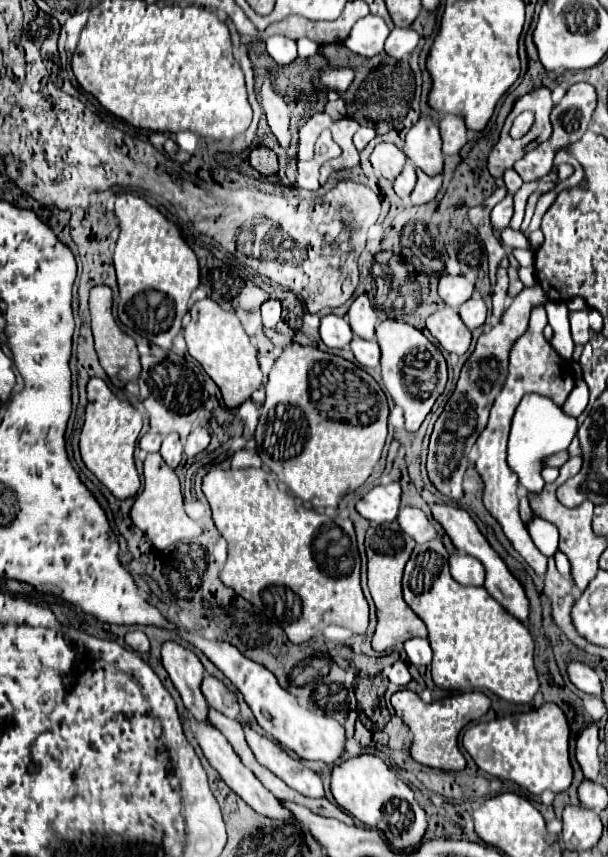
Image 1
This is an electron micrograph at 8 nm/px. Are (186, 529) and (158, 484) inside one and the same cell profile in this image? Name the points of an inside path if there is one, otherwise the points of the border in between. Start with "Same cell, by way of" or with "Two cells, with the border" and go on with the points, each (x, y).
Same cell, by way of (165, 510)

